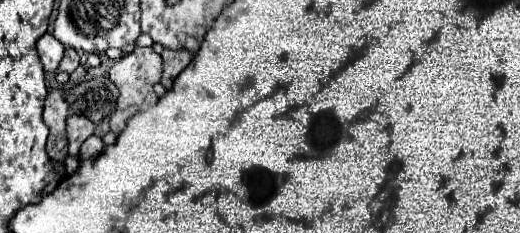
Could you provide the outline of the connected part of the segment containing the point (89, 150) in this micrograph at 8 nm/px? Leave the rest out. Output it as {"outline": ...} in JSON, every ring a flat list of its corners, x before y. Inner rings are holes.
{"outline":[[91,135,83,145,81,145,81,159,91,159,91,157,97,157,101,151,103,151,103,141,101,137,97,135]]}

